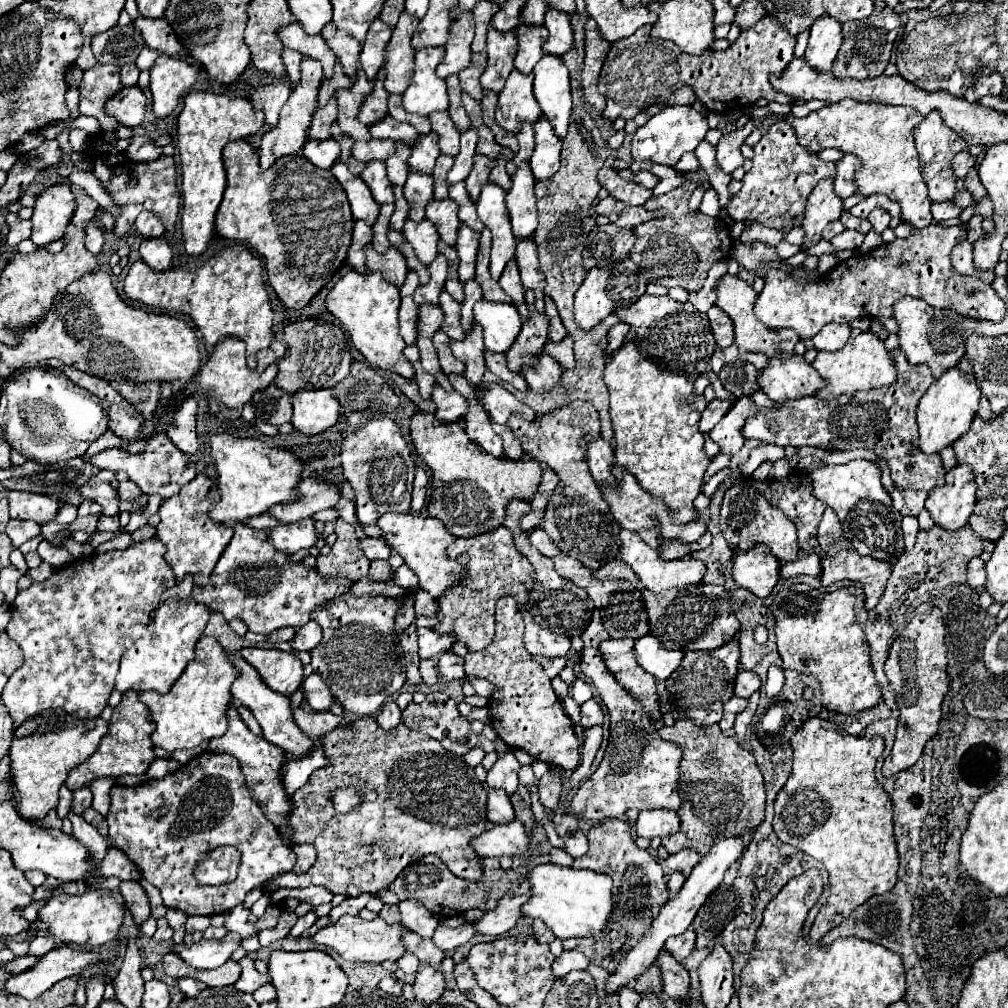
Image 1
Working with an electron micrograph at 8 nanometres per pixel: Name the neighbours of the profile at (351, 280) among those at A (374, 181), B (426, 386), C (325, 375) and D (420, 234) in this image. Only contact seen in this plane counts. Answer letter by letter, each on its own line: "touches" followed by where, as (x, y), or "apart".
A: apart
B: touches (413, 368)
C: touches (340, 323)
D: apart

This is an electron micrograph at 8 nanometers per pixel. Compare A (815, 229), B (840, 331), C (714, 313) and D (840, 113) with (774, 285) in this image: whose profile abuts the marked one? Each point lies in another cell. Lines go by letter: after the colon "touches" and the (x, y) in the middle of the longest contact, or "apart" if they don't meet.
A: apart
B: touches (828, 324)
C: apart
D: touches (923, 227)

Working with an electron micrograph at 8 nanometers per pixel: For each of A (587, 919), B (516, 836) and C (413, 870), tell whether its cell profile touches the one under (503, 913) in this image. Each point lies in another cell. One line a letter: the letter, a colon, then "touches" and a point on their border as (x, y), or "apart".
A: touches (524, 904)
B: apart
C: touches (506, 895)

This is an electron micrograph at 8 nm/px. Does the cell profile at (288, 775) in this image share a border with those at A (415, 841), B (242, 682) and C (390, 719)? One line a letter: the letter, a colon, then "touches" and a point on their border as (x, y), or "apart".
A: touches (319, 767)
B: touches (302, 754)
C: apart

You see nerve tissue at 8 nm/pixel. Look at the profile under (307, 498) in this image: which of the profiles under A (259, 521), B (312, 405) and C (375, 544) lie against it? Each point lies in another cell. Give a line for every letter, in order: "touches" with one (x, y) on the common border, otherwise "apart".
A: touches (275, 518)
B: apart
C: apart

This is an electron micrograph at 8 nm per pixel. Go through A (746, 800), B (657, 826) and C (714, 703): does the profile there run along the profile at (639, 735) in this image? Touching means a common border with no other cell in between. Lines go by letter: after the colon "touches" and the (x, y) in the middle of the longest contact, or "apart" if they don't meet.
A: touches (679, 764)
B: touches (658, 808)
C: apart

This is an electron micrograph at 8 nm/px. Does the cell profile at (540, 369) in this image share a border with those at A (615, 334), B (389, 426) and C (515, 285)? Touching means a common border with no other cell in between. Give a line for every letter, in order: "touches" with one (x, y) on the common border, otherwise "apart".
A: apart
B: apart
C: apart

